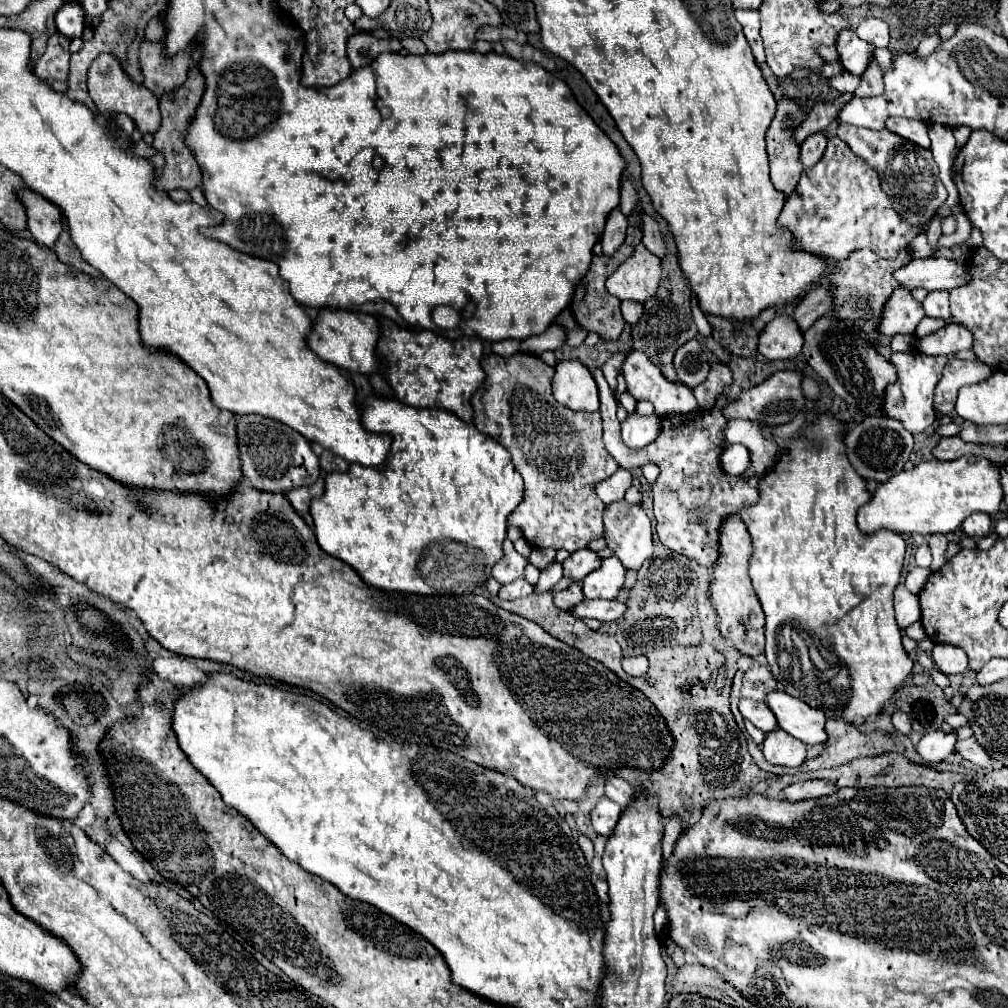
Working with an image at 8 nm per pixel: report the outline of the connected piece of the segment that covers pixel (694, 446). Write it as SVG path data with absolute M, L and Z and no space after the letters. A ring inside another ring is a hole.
M593 370L593 378L599 386L601 398L601 418L603 418L603 442L609 454L621 468L633 470L655 462L661 468L657 482L653 484L653 512L655 512L655 530L659 540L673 552L685 554L699 564L711 568L719 558L719 526L725 516L737 514L743 506L757 502L757 482L759 478L743 480L739 476L729 476L721 470L719 456L725 448L723 428L727 420L721 414L721 408L729 402L723 396L717 398L713 410L701 410L697 414L685 416L667 416L661 420L663 430L655 442L643 450L629 450L621 442L619 424L609 422L609 408L615 408L615 396L609 388L603 372Z

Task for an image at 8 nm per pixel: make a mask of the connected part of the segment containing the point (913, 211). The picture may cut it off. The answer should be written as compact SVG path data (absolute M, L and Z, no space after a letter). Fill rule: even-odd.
M841 124L837 128L837 136L873 170L877 170L881 178L881 188L889 198L893 200L893 210L905 218L905 222L927 230L931 218L939 212L939 208L945 204L947 190L943 182L939 180L939 168L931 156L929 150L921 146L913 146L913 142L905 142L901 136L889 132L887 128L883 130L867 130L867 128L857 128L849 124Z

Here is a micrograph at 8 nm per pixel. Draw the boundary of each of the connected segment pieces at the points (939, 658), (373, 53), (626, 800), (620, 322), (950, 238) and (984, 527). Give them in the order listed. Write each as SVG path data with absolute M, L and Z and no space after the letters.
M935 643L932 649L933 662L945 676L963 674L967 670L967 654L961 648Z
M357 32L347 42L347 58L353 68L361 68L371 64L381 52L389 50L387 40L377 40L367 32Z
M609 776L605 780L605 796L611 798L613 802L617 802L621 808L627 808L631 804L633 792L635 792L635 788L629 786L629 782L623 780L623 778Z
M629 228L627 230L627 238L625 238L625 242L623 242L623 246L615 252L615 256L595 256L593 258L593 262L591 262L591 266L589 266L589 272L581 278L581 282L577 284L577 288L575 288L575 296L573 296L573 300L571 300L571 310L573 310L573 314L575 314L575 320L577 320L577 324L583 328L583 330L587 330L587 332L595 332L595 334L599 334L603 340L617 340L619 338L619 334L623 332L623 328L625 328L625 320L623 320L623 316L621 316L621 302L619 302L619 298L613 298L609 292L607 292L607 288L605 288L605 280L621 266L621 262L625 262L631 254L633 254L633 250L635 250L635 246L641 242L641 228Z
M959 204L951 209L950 214L956 218L956 229L951 235L940 236L938 240L939 248L945 247L951 249L956 245L966 243L972 230L971 222L967 215L961 212Z
M975 512L961 524L961 530L971 538L983 538L991 532L991 518L987 514Z

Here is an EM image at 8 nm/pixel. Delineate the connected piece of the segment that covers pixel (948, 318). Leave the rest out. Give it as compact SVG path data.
M929 292L927 298L923 300L923 308L925 314L931 318L941 318L945 320L945 324L953 324L953 316L949 310L949 300L947 300L949 292Z

